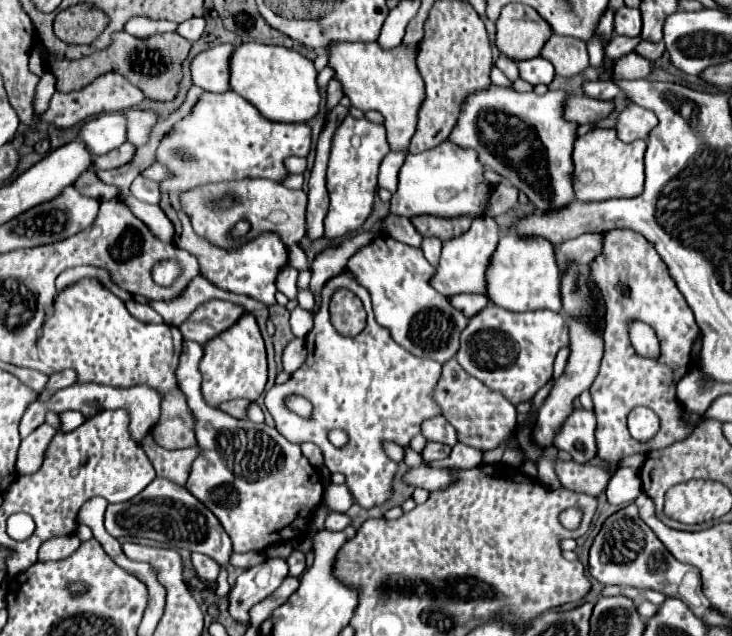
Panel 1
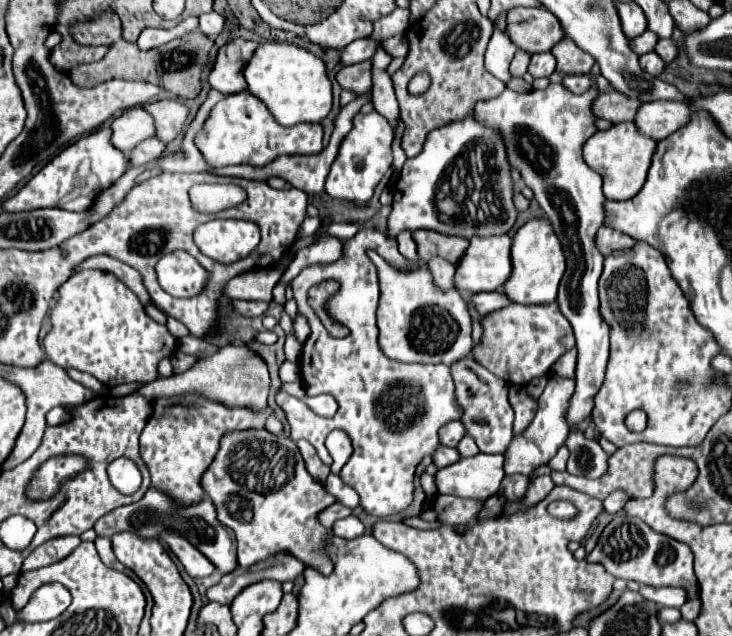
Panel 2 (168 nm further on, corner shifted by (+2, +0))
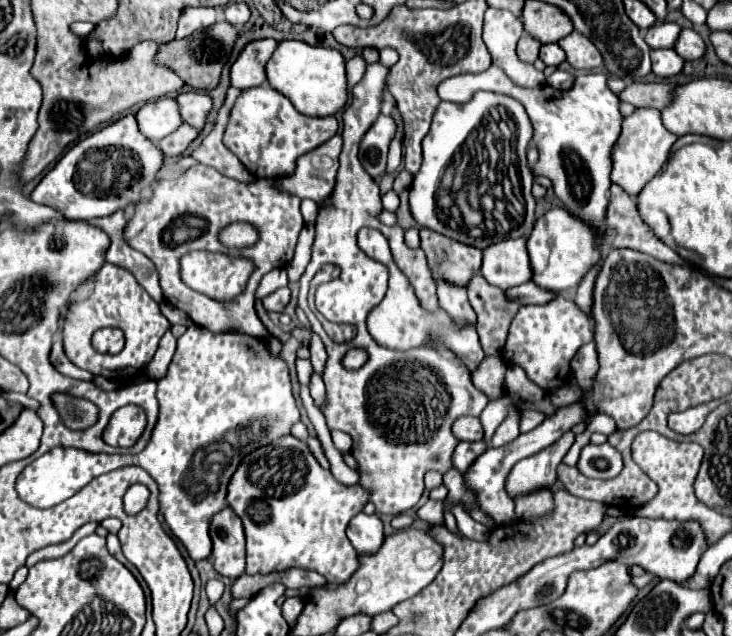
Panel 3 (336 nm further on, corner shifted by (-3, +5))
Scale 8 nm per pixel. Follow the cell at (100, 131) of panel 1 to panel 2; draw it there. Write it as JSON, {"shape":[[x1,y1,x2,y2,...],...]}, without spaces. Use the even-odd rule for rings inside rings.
{"shape":[[131,107,111,121,111,143,123,153,129,153,137,143,153,137,155,127,149,113,141,107]]}

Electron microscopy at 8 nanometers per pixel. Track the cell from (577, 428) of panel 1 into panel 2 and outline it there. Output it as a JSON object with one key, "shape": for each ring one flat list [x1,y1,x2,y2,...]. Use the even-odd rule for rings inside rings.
{"shape":[[573,429,565,441,569,449,567,471,575,475,583,475,589,479,597,479,607,469,607,453,601,449,597,439,587,439,583,431]]}

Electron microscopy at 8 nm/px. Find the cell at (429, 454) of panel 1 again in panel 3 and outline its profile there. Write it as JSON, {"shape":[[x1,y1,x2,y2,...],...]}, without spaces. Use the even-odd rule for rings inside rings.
{"shape":[[460,442,458,448,454,450,454,468,466,472,486,448,488,448,486,442]]}

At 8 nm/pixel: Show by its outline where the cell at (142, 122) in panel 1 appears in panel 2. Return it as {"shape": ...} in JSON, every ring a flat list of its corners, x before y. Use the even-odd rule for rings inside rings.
{"shape":[[173,99,147,103,147,105,143,105,143,109,155,121,155,137,165,143,169,143,171,139,175,139,179,135,183,123,187,119,187,107]]}

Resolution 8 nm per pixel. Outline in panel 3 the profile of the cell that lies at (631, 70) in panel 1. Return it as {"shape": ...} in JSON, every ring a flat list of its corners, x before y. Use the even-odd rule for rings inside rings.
{"shape":[[652,50,652,72,660,78,670,78,680,74,684,60,674,50]]}

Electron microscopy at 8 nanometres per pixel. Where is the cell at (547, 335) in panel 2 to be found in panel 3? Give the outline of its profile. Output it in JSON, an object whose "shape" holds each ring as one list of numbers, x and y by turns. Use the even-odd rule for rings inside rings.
{"shape":[[558,296,552,304,544,306,522,306,510,326,506,340,504,358,512,364,520,364,528,378,542,390,554,390,568,382,570,360,580,346,594,340,590,318,568,298]]}

